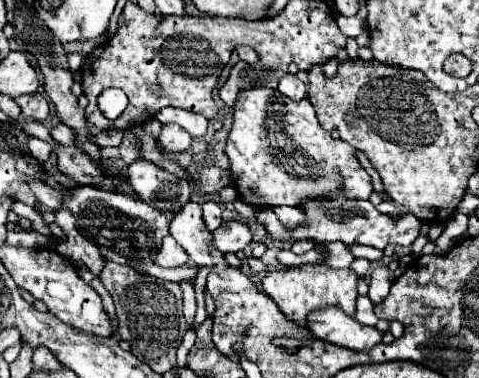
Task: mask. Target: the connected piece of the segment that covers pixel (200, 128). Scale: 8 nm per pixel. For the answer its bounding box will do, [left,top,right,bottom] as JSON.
[157,109,209,139]

